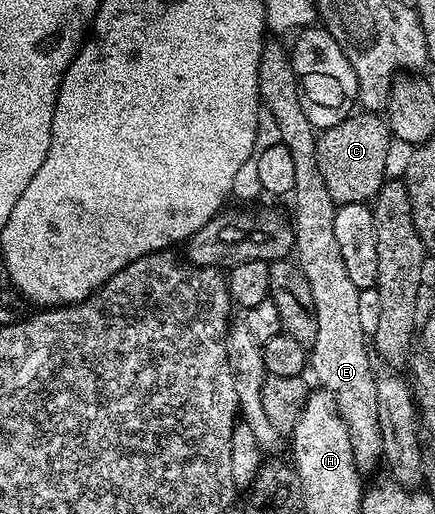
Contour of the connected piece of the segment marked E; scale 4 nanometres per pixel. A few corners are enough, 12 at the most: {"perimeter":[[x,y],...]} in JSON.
{"perimeter":[[264,42],[259,97],[293,157],[293,251],[317,337],[309,371],[349,429],[355,468],[383,463],[377,375],[333,233],[286,46]]}

